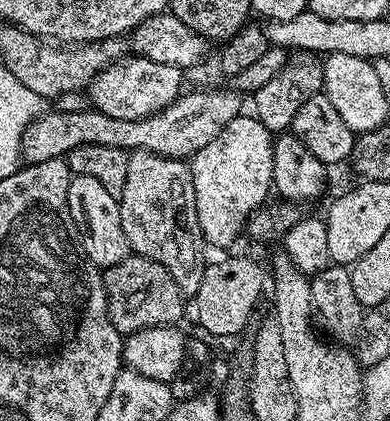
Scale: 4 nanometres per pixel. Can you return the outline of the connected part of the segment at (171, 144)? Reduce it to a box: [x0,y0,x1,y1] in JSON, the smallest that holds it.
[21,91,242,164]

